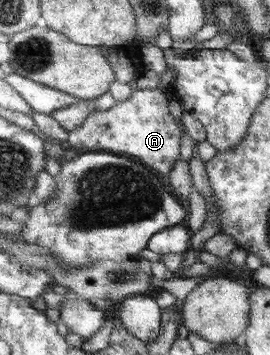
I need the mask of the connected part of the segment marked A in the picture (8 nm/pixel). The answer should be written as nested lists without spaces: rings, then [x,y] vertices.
[[[158,89],[136,90],[131,99],[118,102],[111,110],[92,112],[85,124],[70,132],[66,147],[81,152],[105,151],[143,163],[151,171],[167,178],[181,156],[181,126],[173,118],[167,96]]]

